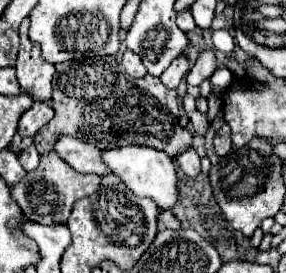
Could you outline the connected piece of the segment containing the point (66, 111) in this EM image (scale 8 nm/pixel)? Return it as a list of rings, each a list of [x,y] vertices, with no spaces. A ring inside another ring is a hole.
[[[104,56],[98,60],[68,60],[68,64],[56,64],[52,108],[54,118],[34,138],[41,155],[50,152],[56,144],[56,136],[62,134],[76,136],[100,150],[128,144],[146,144],[164,150],[172,158],[180,156],[192,146],[192,134],[178,124],[178,118],[172,116],[170,110],[166,110],[154,96],[134,82],[134,78],[124,72],[114,56]]]

